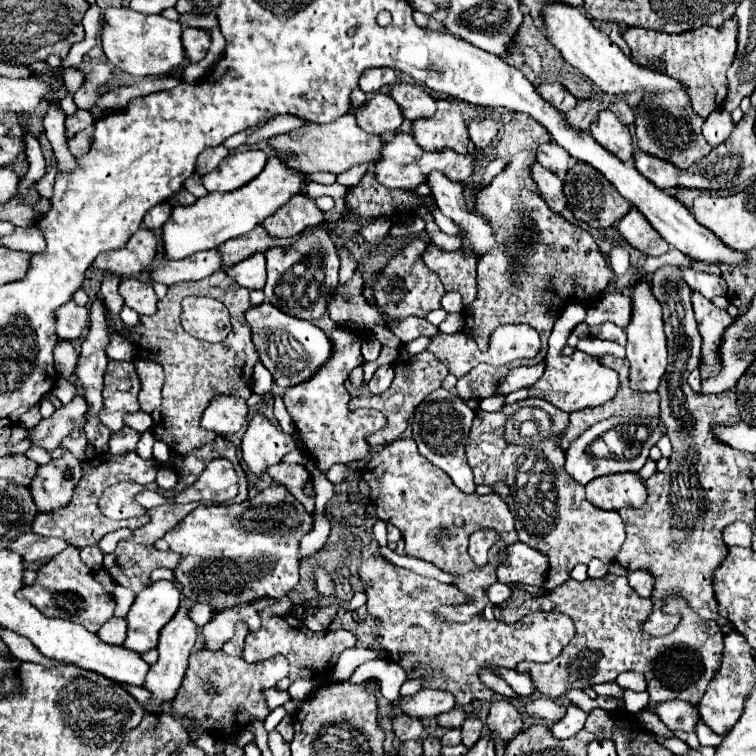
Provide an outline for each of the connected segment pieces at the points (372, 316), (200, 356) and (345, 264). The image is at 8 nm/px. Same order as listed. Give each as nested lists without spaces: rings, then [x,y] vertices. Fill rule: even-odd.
[[[356,273],[354,279],[346,287],[336,287],[336,301],[328,305],[328,315],[336,325],[346,325],[350,321],[356,321],[366,333],[364,337],[370,335],[370,329],[380,323],[386,325],[388,319],[382,317],[382,313],[376,307],[370,307],[366,299],[362,297],[362,277]]]
[[[220,271],[200,281],[170,285],[168,295],[162,301],[158,301],[158,311],[154,315],[140,317],[142,325],[132,329],[134,333],[138,333],[138,337],[144,337],[144,339],[132,339],[138,351],[144,351],[144,349],[150,351],[154,347],[158,349],[156,357],[154,357],[154,351],[152,355],[138,355],[138,357],[140,359],[152,357],[164,367],[166,381],[162,387],[162,405],[158,409],[160,425],[166,433],[170,447],[180,455],[188,455],[204,447],[216,437],[214,431],[200,427],[200,419],[202,419],[204,409],[208,407],[210,397],[218,393],[250,397],[252,393],[250,377],[252,377],[252,367],[258,359],[258,353],[252,343],[252,329],[246,321],[246,309],[252,309],[250,291],[236,285],[236,281],[232,281],[226,275],[226,271]],[[188,295],[212,295],[228,307],[230,319],[232,319],[232,331],[222,343],[206,343],[184,333],[180,325],[180,311],[182,311],[180,303]]]
[[[342,249],[338,255],[340,255],[340,277],[354,275],[356,265],[354,265],[354,261],[352,261],[352,257],[350,257],[350,253],[348,253],[348,249]]]

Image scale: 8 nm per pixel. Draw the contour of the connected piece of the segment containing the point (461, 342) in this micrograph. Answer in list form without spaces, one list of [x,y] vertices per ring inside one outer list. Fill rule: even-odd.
[[[436,333],[430,339],[428,351],[434,353],[456,377],[466,375],[472,367],[480,363],[482,357],[482,351],[478,349],[476,341],[472,341],[472,337],[464,333]]]

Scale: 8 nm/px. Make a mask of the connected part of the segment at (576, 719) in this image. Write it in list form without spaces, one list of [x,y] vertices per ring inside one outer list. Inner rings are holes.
[[[568,703],[566,715],[564,719],[560,719],[560,723],[552,725],[552,735],[560,737],[560,739],[568,739],[572,735],[576,735],[586,723],[586,711],[580,709],[576,703]]]

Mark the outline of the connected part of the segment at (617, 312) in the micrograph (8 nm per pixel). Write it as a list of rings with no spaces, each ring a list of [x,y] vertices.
[[[608,293],[596,305],[588,307],[586,323],[592,327],[610,321],[618,327],[626,327],[630,323],[630,315],[632,315],[632,299],[622,293]]]

